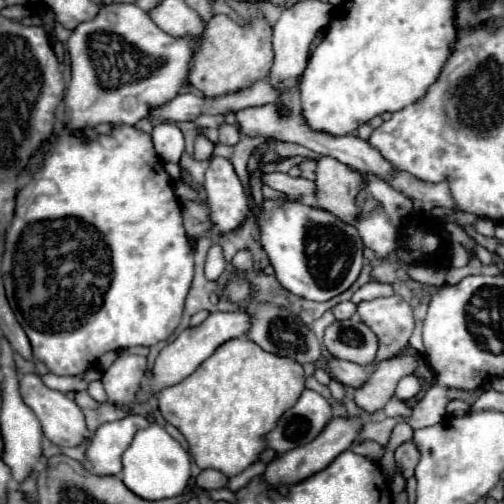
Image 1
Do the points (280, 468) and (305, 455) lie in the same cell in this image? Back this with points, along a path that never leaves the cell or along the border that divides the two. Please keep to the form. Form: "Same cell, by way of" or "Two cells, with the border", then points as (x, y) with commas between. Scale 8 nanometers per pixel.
Same cell, by way of (293, 460)

